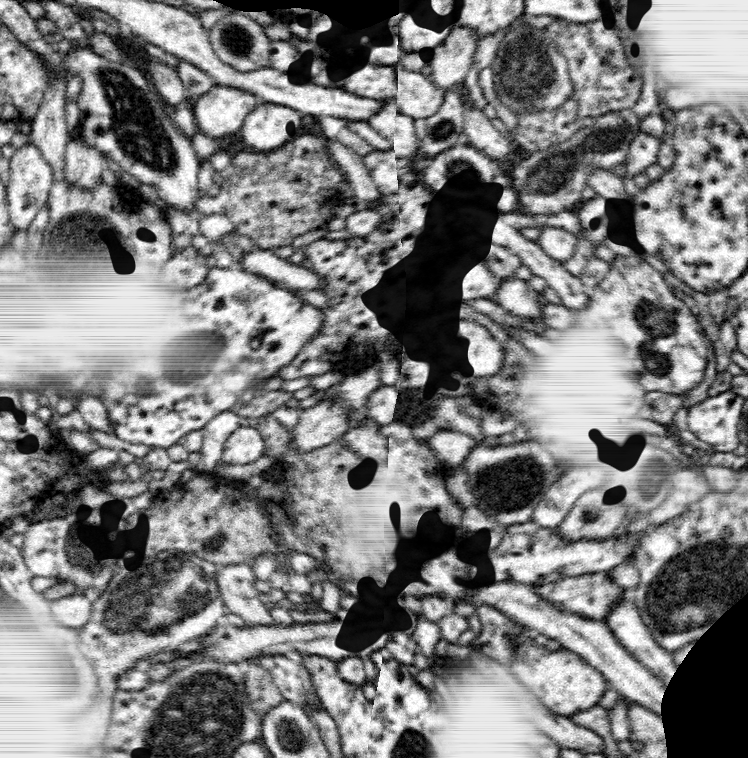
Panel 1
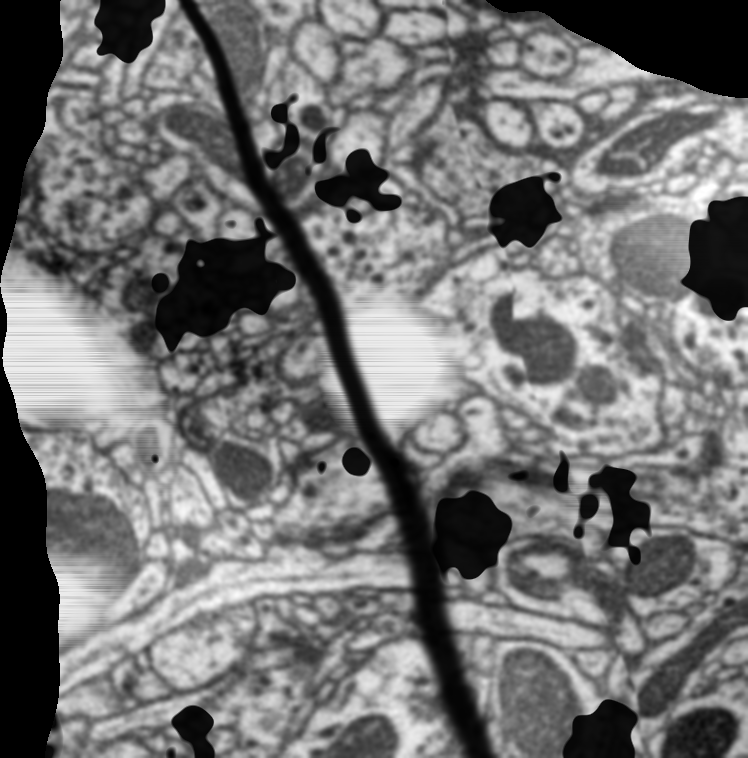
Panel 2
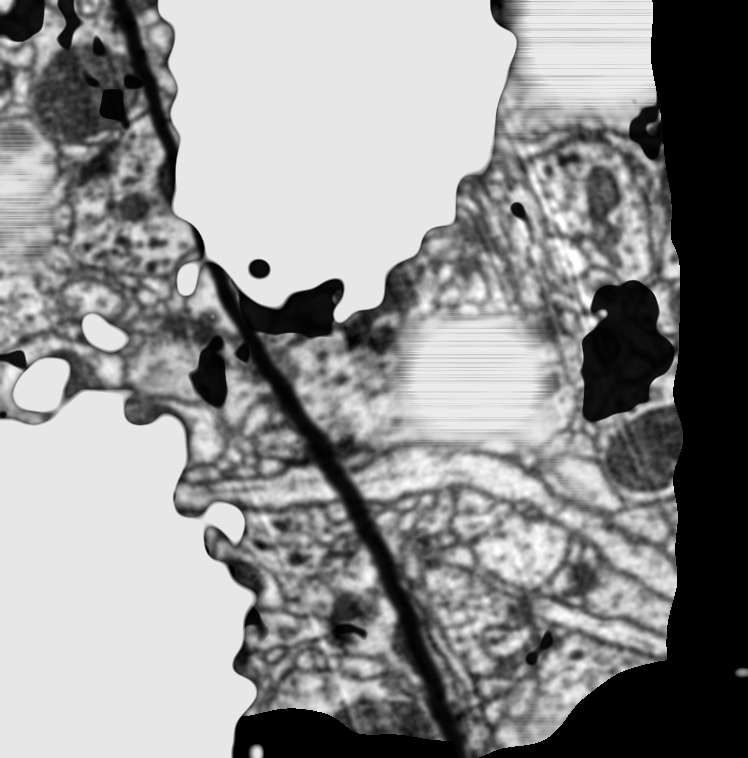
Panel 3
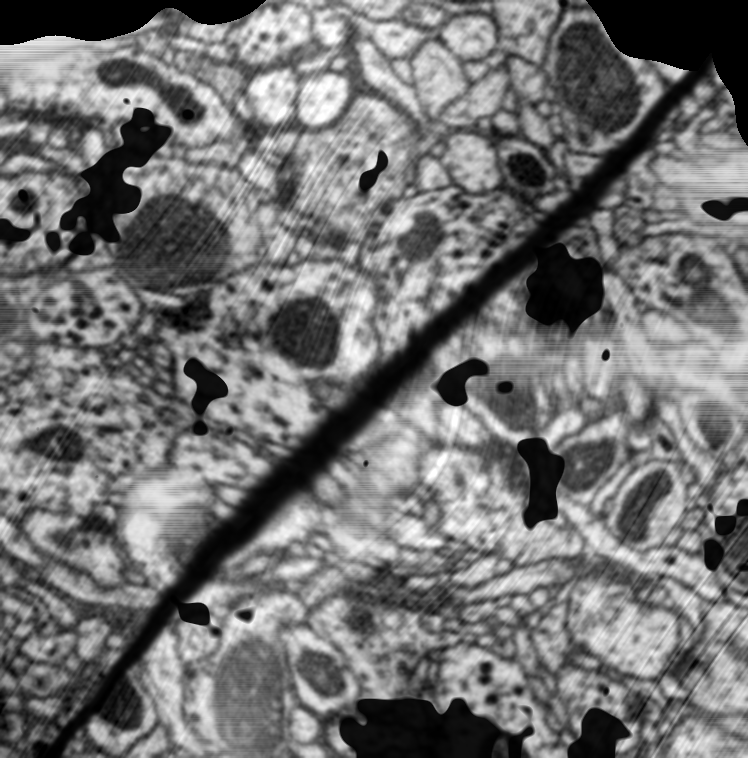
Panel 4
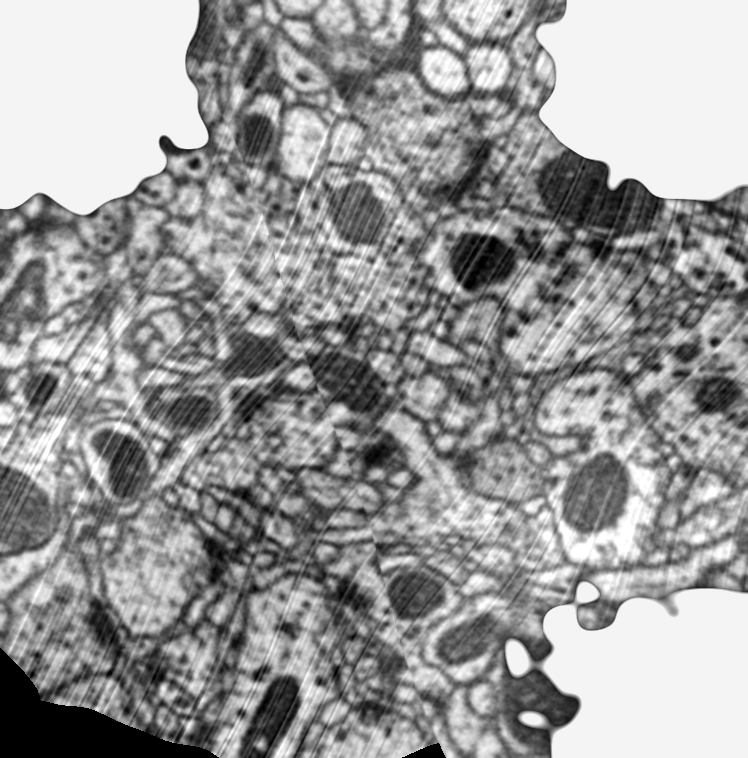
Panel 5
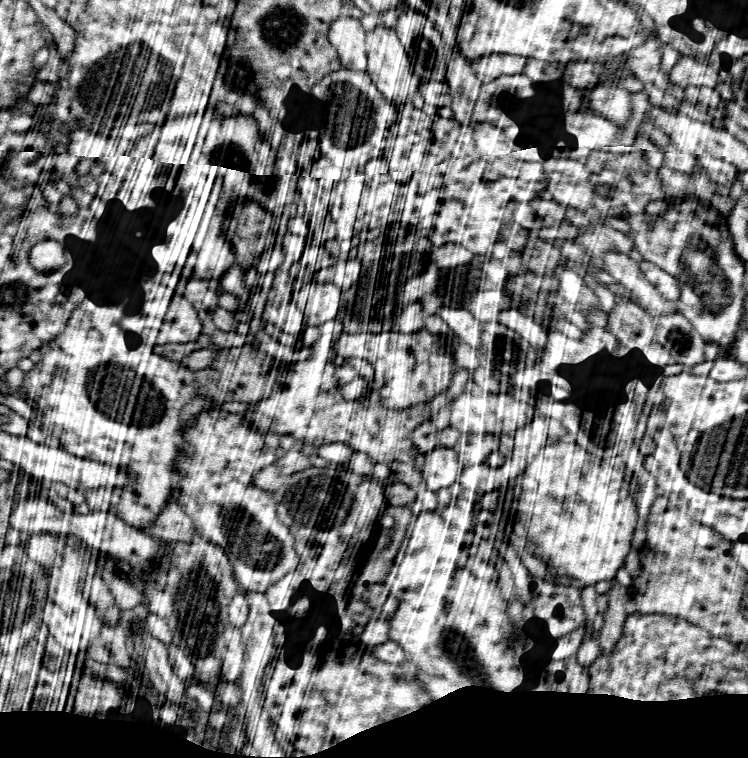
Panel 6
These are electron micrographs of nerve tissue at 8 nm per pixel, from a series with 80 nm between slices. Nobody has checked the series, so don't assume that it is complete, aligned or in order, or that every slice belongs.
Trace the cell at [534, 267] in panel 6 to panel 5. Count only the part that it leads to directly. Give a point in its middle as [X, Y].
[171, 326]

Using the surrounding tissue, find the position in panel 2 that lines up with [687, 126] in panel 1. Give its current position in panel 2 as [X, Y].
[87, 106]

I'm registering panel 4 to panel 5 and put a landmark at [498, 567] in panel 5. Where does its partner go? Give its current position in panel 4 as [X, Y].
[265, 565]

